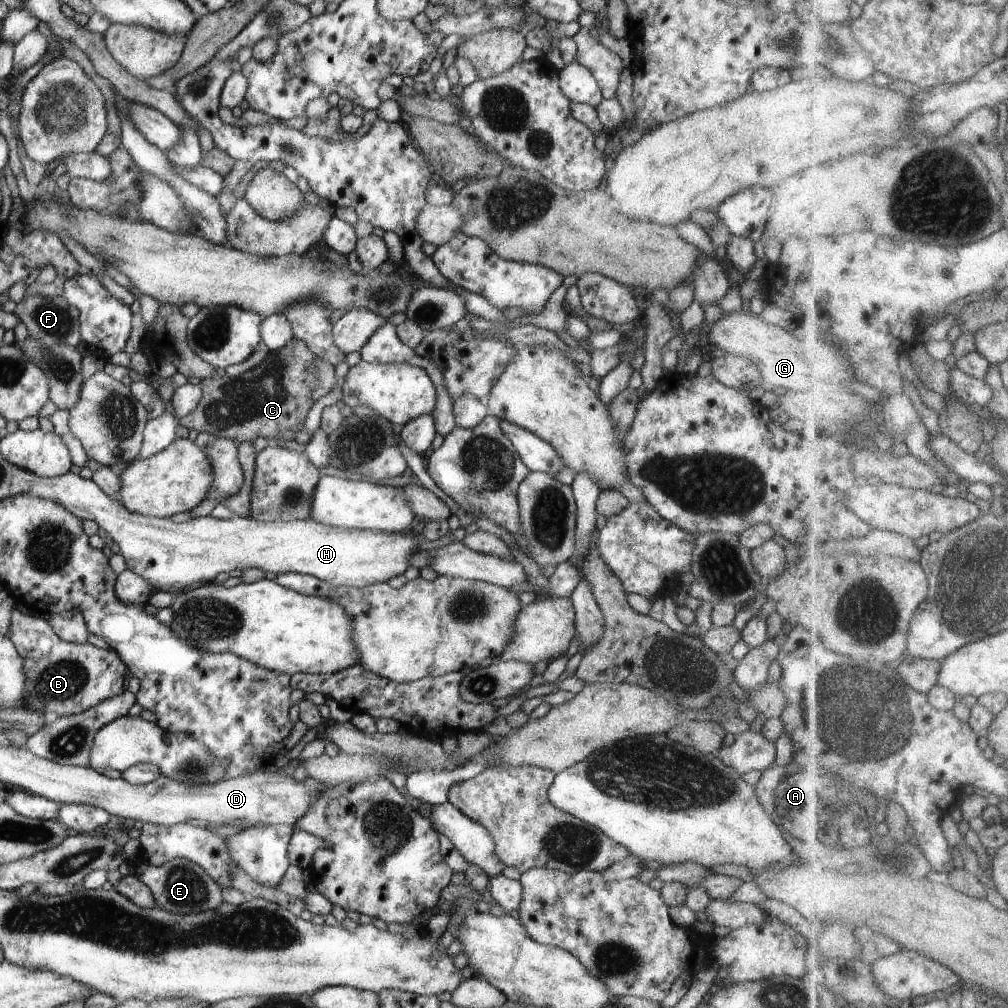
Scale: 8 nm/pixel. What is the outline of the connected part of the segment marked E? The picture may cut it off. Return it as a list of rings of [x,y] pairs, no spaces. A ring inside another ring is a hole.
[[[174,858],[160,867],[142,862],[135,868],[135,875],[150,888],[157,905],[167,912],[184,916],[200,914],[206,910],[214,910],[224,902],[219,884],[202,867],[187,859]]]

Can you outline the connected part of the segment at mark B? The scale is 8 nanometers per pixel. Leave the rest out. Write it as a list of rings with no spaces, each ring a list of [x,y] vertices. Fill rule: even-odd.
[[[12,612],[10,630],[6,635],[22,658],[26,683],[26,709],[49,717],[74,716],[94,708],[96,704],[124,692],[126,664],[108,648],[97,648],[88,642],[68,643],[61,640],[42,616]]]

